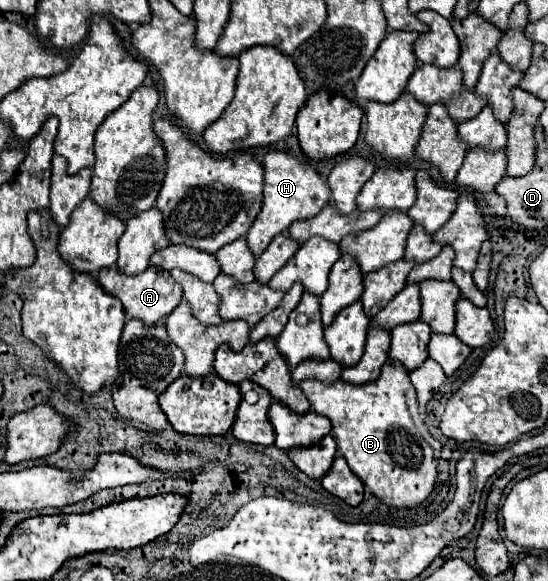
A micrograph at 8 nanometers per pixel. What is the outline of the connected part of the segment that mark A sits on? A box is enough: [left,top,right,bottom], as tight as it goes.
[97,266,183,326]

